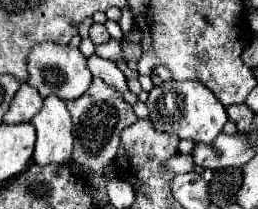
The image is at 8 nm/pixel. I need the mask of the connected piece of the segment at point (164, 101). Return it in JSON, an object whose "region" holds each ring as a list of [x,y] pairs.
{"region":[[[162,82],[160,86],[154,86],[146,106],[150,110],[150,120],[154,124],[156,130],[160,132],[174,132],[180,138],[188,138],[204,144],[210,144],[224,128],[224,124],[228,122],[228,114],[226,108],[216,100],[216,96],[200,82]]]}

